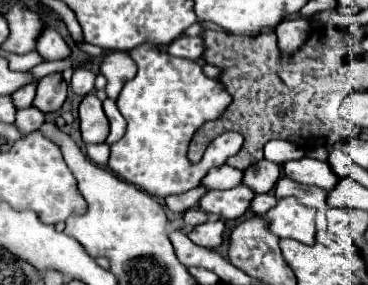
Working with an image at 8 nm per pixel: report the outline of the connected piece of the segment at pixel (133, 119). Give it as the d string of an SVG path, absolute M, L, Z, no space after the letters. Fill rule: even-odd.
M134 47L134 51L130 51L130 57L138 65L138 73L134 79L130 79L122 87L122 91L116 99L118 109L122 113L122 117L126 119L128 127L126 127L124 137L120 141L116 141L114 145L110 145L108 167L116 175L120 175L120 179L144 189L148 195L154 195L154 197L168 197L168 195L186 193L186 191L198 187L200 179L212 167L224 165L224 161L232 155L236 155L236 151L242 147L240 135L220 135L210 143L210 147L206 149L204 157L198 163L192 163L186 157L188 143L192 141L198 127L202 127L206 121L214 121L218 115L222 115L222 111L230 105L230 95L226 93L222 83L218 83L218 79L206 77L202 73L202 67L190 59L170 57L166 51L160 51L158 47Z

